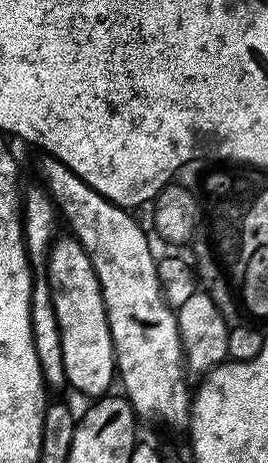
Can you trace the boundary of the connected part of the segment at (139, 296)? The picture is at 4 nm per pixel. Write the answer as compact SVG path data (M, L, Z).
M45 152L37 162L37 174L41 177L40 185L49 193L54 207L65 222L70 226L72 237L87 252L91 264L95 268L95 276L101 285L107 320L113 337L113 357L115 374L124 397L133 406L133 413L138 419L153 422L158 418L165 426L189 425L189 407L191 405L191 386L185 383L187 367L181 353L181 337L177 327L177 315L174 307L166 302L161 294L161 281L157 276L158 259L153 258L153 250L149 247L149 238L145 230L132 218L130 211L124 206L116 206L107 200L95 188L88 186L67 164L63 164L56 156Z

